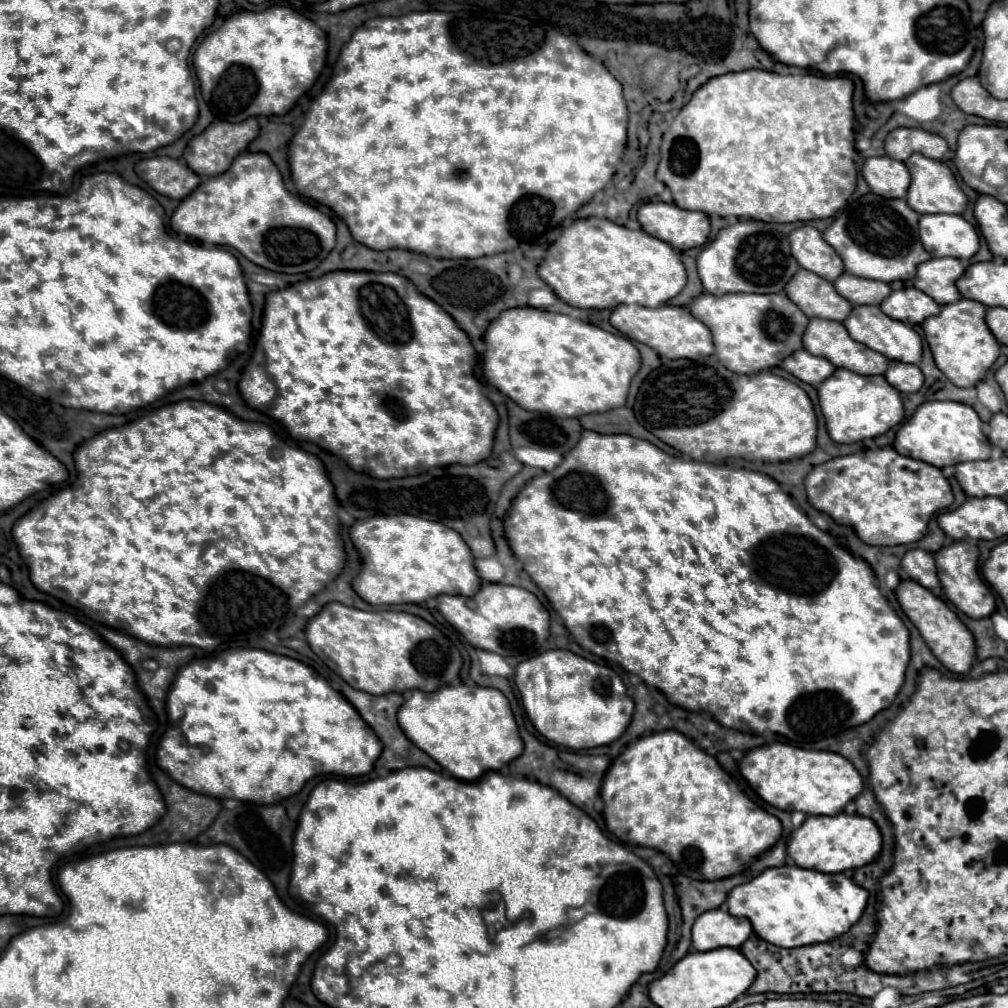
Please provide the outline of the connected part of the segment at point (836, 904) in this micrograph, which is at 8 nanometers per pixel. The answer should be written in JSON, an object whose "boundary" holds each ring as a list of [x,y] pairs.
{"boundary":[[[783,865],[765,869],[751,881],[733,887],[725,903],[731,915],[747,917],[763,941],[791,949],[831,941],[849,931],[849,927],[859,921],[867,895],[869,893],[845,873],[819,873],[797,865]]]}

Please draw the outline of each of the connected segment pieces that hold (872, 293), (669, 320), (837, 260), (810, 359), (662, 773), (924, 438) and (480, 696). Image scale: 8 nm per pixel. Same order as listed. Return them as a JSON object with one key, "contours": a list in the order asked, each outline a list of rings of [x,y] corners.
{"contours":[[[[843,273],[833,285],[851,305],[879,305],[891,293],[891,287],[883,281],[863,279],[849,273]]],[[[617,305],[611,311],[609,323],[619,329],[623,335],[649,345],[653,351],[657,351],[661,357],[669,359],[699,359],[713,353],[713,341],[711,331],[687,309],[673,307],[673,305],[661,305],[657,309],[641,307],[641,305]]],[[[803,225],[793,229],[789,233],[789,243],[791,255],[803,269],[813,271],[827,281],[835,281],[843,273],[841,257],[827,245],[827,241],[823,241],[823,235],[815,227]]],[[[805,349],[795,351],[791,357],[787,357],[781,367],[791,373],[793,377],[797,377],[803,383],[809,385],[819,385],[821,381],[825,381],[827,377],[831,377],[831,373],[835,371],[835,367],[823,359],[823,357],[815,357]]],[[[673,729],[641,737],[627,745],[605,773],[601,799],[605,803],[603,817],[607,829],[619,841],[651,847],[669,855],[679,871],[691,879],[713,881],[735,875],[743,871],[743,865],[749,865],[757,855],[773,847],[781,835],[781,823],[777,817],[747,799],[715,757],[695,747],[691,739]]],[[[927,401],[919,405],[913,417],[899,427],[893,447],[897,453],[927,461],[935,467],[991,457],[991,443],[983,433],[983,421],[973,407],[957,401]]],[[[445,685],[433,693],[413,689],[397,711],[405,737],[447,769],[455,779],[475,781],[485,771],[497,771],[517,759],[523,741],[507,697],[493,687]]]]}

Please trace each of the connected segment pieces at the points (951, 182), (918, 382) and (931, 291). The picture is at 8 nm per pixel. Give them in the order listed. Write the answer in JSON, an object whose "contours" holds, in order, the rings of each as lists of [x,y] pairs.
{"contours":[[[[913,153],[907,161],[905,161],[909,173],[911,173],[911,185],[907,191],[907,203],[911,205],[911,209],[915,209],[917,213],[957,213],[961,215],[967,207],[967,197],[965,193],[959,189],[951,169],[935,159],[923,157],[921,153]]],[[[889,361],[885,379],[901,393],[915,393],[923,385],[923,373],[917,365],[907,365],[901,361]]],[[[955,257],[929,259],[923,265],[919,265],[913,283],[919,291],[933,297],[939,305],[947,305],[961,299],[955,281],[963,275],[963,271],[963,263]]]]}

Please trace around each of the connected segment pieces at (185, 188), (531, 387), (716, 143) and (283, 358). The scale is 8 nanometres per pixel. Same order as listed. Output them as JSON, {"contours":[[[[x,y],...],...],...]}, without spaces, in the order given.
{"contours":[[[[149,157],[135,165],[135,173],[157,193],[183,199],[195,185],[199,185],[199,177],[187,169],[185,161],[171,157]]],[[[515,307],[499,313],[499,317],[487,327],[483,341],[485,381],[511,397],[519,407],[547,413],[551,417],[581,417],[587,413],[603,413],[615,407],[623,407],[629,393],[629,383],[641,365],[639,351],[627,337],[607,333],[597,325],[569,315],[535,307]]],[[[749,69],[739,73],[725,73],[713,77],[703,87],[699,87],[691,101],[679,111],[675,121],[671,123],[669,131],[663,135],[661,143],[661,161],[657,169],[657,179],[663,181],[671,193],[675,205],[681,209],[703,211],[708,216],[743,217],[743,219],[757,219],[765,223],[791,223],[791,221],[813,221],[834,217],[838,211],[845,207],[847,199],[855,191],[857,169],[853,163],[855,155],[855,131],[853,131],[853,81],[847,77],[817,77],[817,75],[777,75],[771,71]]],[[[333,271],[317,279],[307,279],[295,285],[289,285],[285,289],[269,291],[265,295],[263,327],[261,327],[255,351],[241,373],[237,389],[247,407],[271,415],[287,429],[293,439],[303,439],[303,441],[311,441],[319,445],[321,449],[341,457],[351,469],[359,473],[367,473],[379,479],[397,479],[397,477],[417,475],[423,471],[423,467],[443,467],[443,465],[453,465],[453,463],[475,465],[491,455],[493,435],[495,435],[499,417],[493,403],[483,395],[481,383],[471,373],[471,365],[475,365],[475,349],[467,333],[463,333],[463,329],[455,325],[453,317],[449,313],[443,313],[443,309],[439,309],[435,301],[419,293],[417,287],[407,277],[397,275],[397,273]]]]}

